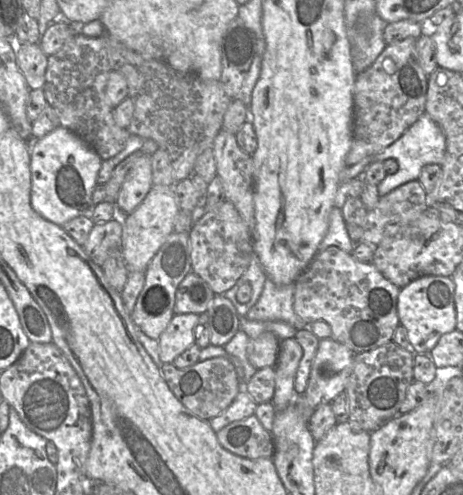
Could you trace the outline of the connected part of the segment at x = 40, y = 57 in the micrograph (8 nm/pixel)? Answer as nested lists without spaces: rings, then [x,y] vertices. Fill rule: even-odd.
[[[22,44],[16,51],[18,67],[31,90],[43,89],[46,80],[48,56],[40,45]]]

